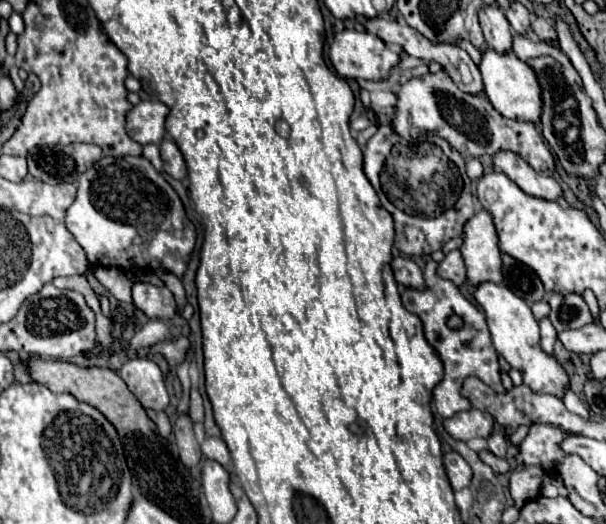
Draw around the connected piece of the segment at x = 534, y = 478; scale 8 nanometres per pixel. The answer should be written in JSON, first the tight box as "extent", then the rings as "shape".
{"extent":[511,469,541,507],"shape":[[[519,469],[511,475],[511,497],[517,507],[525,505],[525,501],[535,499],[539,494],[541,485],[541,469]]]}

